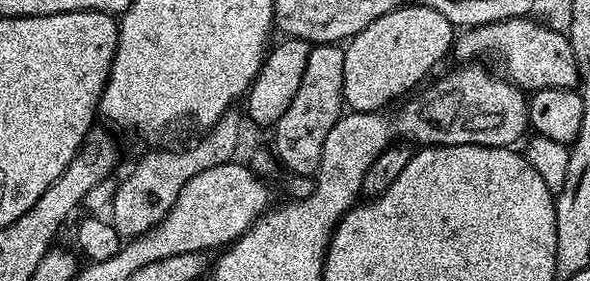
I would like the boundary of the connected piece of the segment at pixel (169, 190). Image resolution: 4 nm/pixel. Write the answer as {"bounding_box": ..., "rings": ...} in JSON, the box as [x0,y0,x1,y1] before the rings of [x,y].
{"bounding_box":[110,147,184,239],"rings":[[[183,147],[159,149],[156,153],[147,153],[132,167],[131,174],[116,187],[115,198],[111,201],[110,224],[115,226],[115,230],[123,239],[148,233],[167,218],[184,187]]]}

